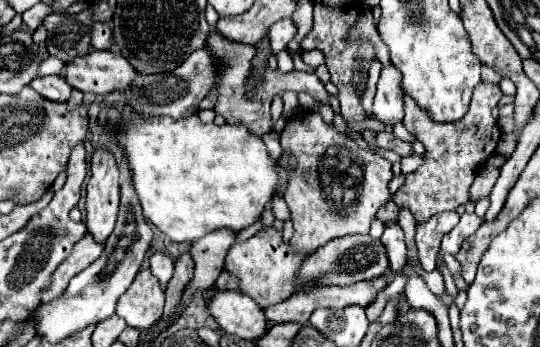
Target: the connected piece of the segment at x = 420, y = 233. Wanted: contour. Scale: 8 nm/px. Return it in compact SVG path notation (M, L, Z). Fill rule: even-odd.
M444 211L430 217L426 223L420 223L416 229L416 245L418 245L418 259L424 271L436 269L436 253L440 249L442 235L450 233L458 223L460 215L456 211Z

